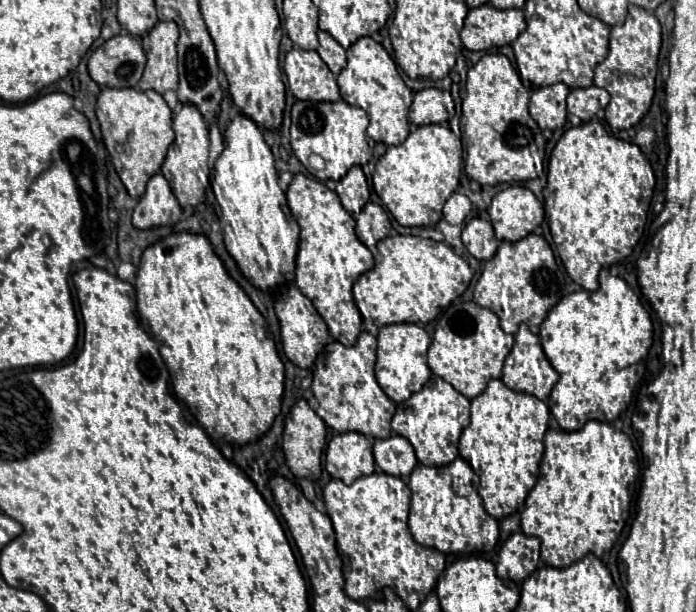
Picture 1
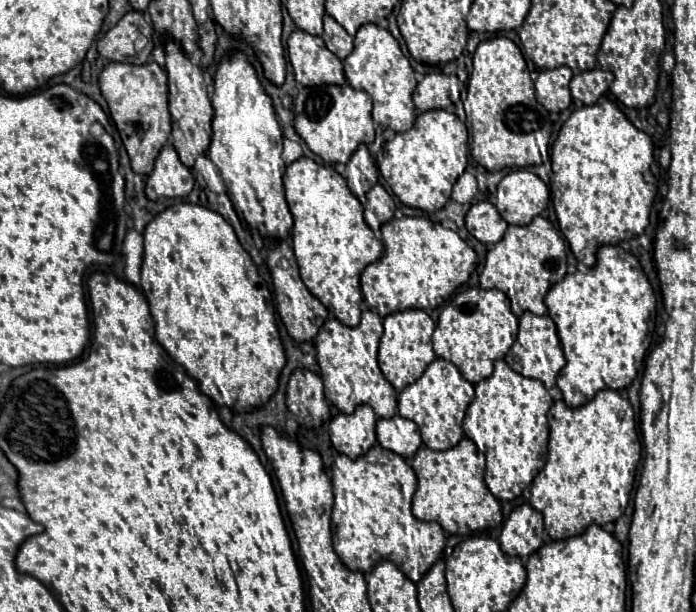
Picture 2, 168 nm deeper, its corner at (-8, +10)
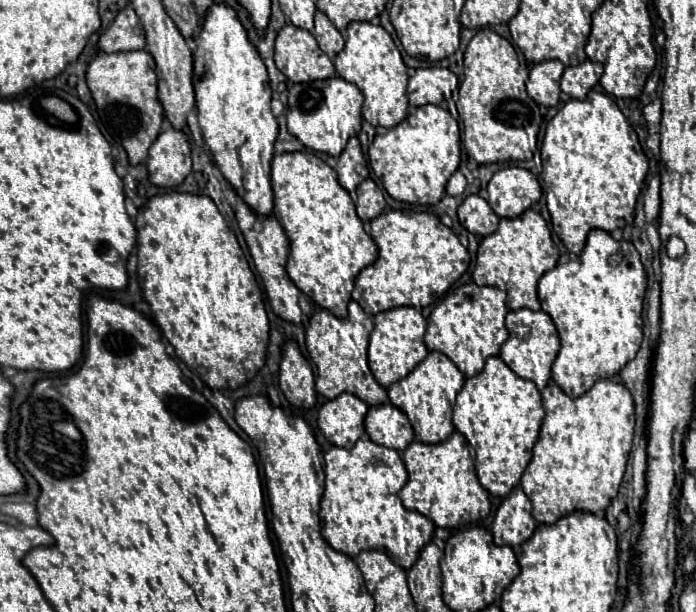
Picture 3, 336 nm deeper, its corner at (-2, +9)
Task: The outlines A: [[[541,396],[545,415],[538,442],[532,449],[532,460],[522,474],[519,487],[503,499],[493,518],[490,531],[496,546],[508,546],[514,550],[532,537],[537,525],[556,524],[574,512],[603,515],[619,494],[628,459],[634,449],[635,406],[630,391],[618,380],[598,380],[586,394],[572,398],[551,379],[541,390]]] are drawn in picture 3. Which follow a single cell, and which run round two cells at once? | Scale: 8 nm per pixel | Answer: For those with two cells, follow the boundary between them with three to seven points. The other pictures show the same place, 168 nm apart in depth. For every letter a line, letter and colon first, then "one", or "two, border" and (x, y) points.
A: two, border (519, 487), (531, 504), (531, 515), (537, 524)

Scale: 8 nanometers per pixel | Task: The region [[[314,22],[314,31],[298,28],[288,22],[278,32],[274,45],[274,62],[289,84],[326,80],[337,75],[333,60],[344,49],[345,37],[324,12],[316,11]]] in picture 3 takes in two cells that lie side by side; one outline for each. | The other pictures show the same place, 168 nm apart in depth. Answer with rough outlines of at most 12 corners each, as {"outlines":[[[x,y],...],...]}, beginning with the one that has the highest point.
{"outlines":[[[316,11],[314,31],[321,50],[333,61],[345,37],[324,12]],[[289,22],[274,62],[289,84],[337,75],[311,31]]]}

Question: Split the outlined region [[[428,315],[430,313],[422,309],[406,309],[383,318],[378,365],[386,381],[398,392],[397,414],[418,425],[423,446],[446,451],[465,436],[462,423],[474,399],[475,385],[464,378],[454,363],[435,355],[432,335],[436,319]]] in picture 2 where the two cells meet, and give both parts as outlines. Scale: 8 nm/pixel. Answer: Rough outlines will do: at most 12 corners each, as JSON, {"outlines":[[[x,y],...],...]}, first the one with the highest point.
{"outlines":[[[422,309],[383,318],[378,365],[396,392],[437,358],[436,319]],[[437,357],[398,392],[397,414],[423,446],[446,451],[465,436],[475,385]]]}

